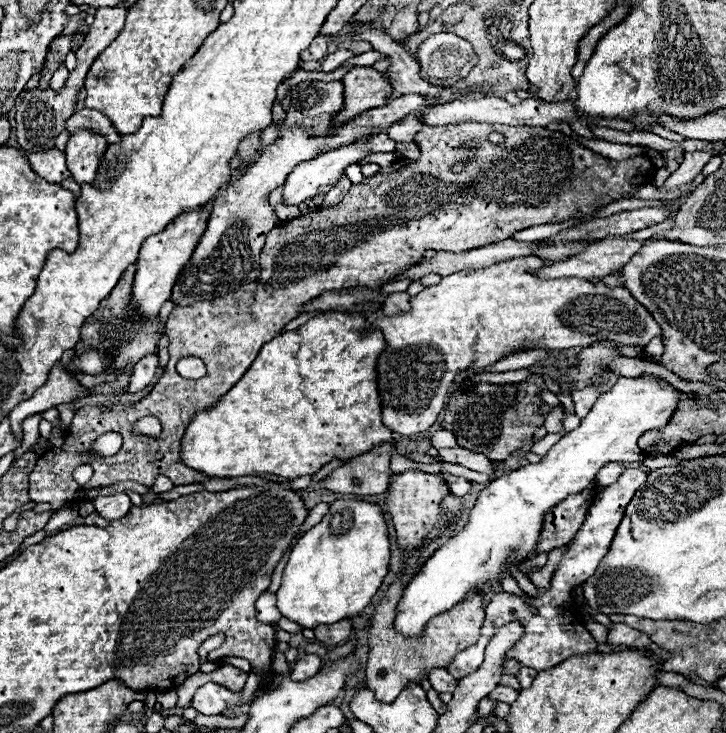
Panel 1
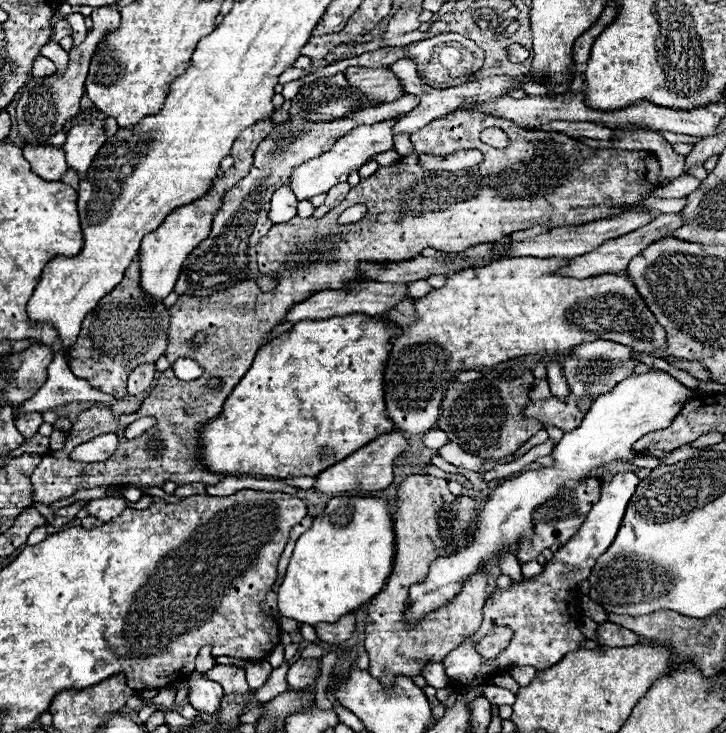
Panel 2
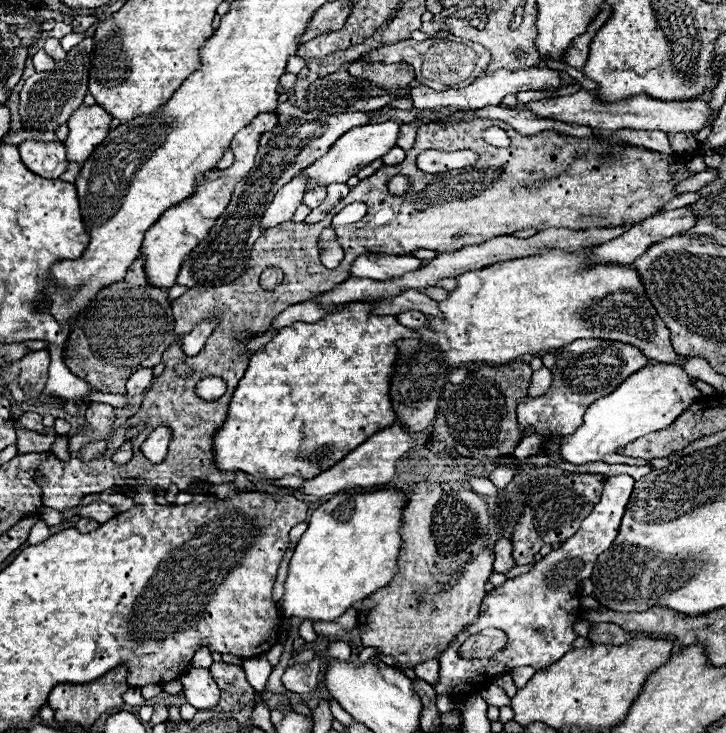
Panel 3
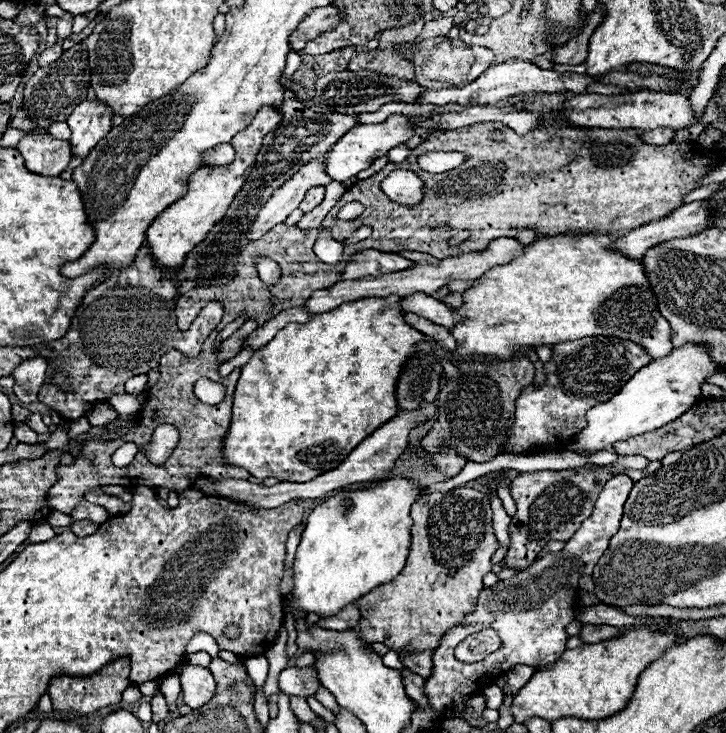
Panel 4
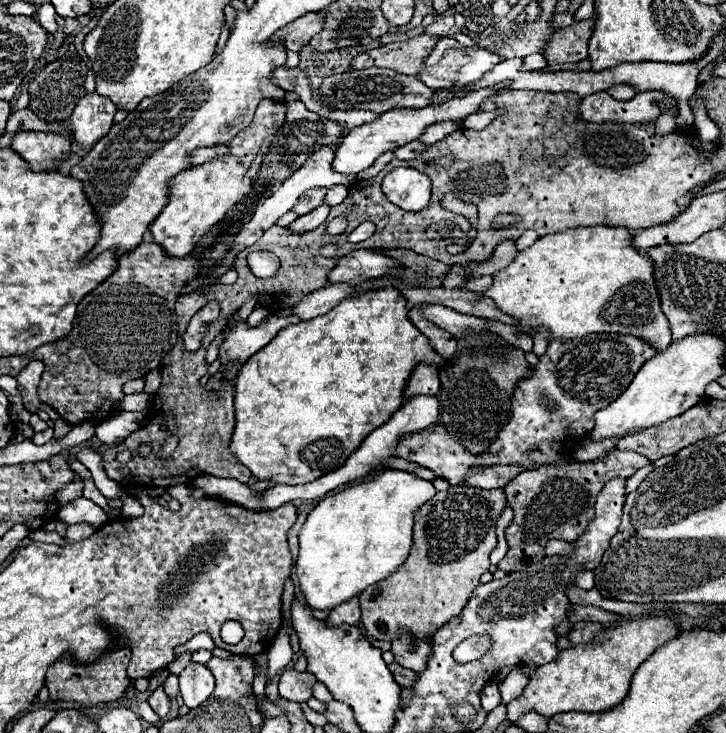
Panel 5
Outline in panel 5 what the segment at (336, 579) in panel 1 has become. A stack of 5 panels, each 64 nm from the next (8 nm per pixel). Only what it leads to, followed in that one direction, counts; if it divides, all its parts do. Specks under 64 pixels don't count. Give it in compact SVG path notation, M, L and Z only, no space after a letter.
M382 470L362 484L324 498L300 530L296 574L314 610L332 610L390 576L410 554L414 512L436 494L428 480L402 470Z

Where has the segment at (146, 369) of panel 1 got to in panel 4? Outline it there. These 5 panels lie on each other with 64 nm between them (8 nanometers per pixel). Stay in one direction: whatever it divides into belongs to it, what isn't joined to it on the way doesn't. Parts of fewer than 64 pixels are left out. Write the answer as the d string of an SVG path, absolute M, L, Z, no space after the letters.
M136 376L136 378L128 380L128 382L126 382L126 392L128 392L128 394L140 394L140 392L144 392L146 380L148 380L148 376Z

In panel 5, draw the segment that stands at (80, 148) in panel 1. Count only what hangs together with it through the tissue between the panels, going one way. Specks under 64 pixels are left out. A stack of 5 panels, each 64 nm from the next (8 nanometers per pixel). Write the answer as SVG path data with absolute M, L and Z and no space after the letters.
M96 92L82 96L70 116L70 122L74 124L74 142L80 148L96 144L102 136L108 134L116 112L118 106L106 96Z

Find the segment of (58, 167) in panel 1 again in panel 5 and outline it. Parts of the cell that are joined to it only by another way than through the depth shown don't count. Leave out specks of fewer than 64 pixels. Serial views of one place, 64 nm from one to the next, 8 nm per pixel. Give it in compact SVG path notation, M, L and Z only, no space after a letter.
M20 130L14 134L10 148L32 164L32 170L46 172L58 168L62 156L72 150L72 142L52 132Z

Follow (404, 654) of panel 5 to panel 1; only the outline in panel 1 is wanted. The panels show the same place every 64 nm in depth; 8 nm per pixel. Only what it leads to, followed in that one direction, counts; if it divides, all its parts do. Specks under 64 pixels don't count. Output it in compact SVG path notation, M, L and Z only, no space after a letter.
M432 668L432 672L428 674L428 680L436 692L454 692L458 684L458 680L450 676L446 668Z

